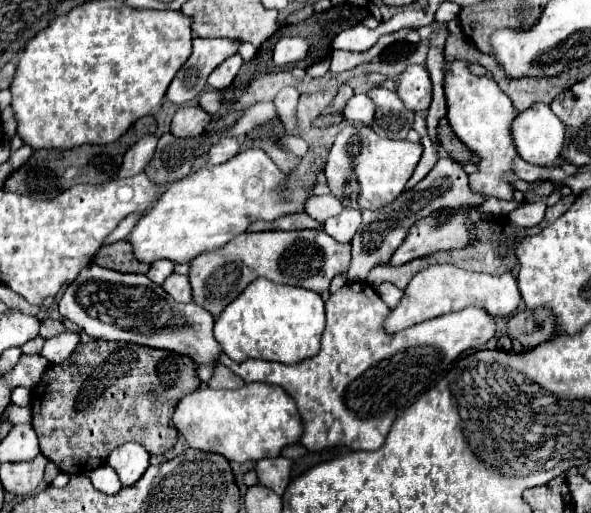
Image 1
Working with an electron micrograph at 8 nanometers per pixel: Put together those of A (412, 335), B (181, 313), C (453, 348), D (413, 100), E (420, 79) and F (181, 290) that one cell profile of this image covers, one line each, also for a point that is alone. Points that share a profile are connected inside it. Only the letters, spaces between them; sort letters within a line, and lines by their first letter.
A C
B
D E
F

